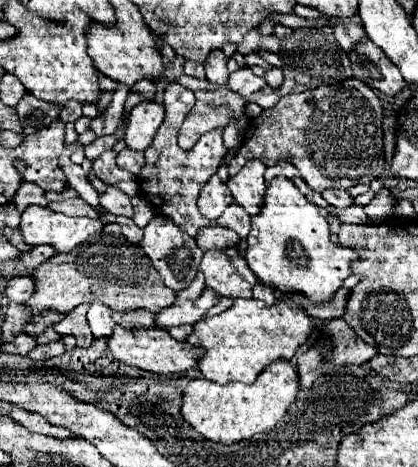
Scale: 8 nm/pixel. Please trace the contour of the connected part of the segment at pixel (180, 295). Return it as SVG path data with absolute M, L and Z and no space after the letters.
M198 273L198 275L196 275L196 281L194 281L194 283L192 283L188 289L177 292L176 301L189 299L196 300L198 297L200 297L202 289L204 289L204 275L202 275L202 273Z

